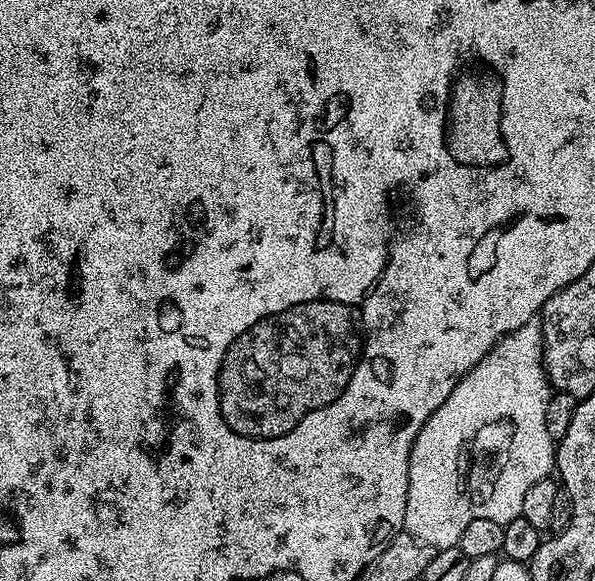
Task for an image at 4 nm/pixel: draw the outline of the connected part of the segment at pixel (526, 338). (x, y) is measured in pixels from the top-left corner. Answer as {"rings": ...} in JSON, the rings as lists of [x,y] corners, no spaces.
{"rings":[[[533,320],[502,337],[485,359],[456,383],[449,399],[421,427],[409,455],[409,495],[403,529],[438,551],[458,545],[461,531],[473,519],[493,519],[493,523],[505,526],[522,517],[525,491],[533,483],[552,476],[555,469],[557,445],[545,431],[545,407],[552,392],[543,368],[543,326]]]}

